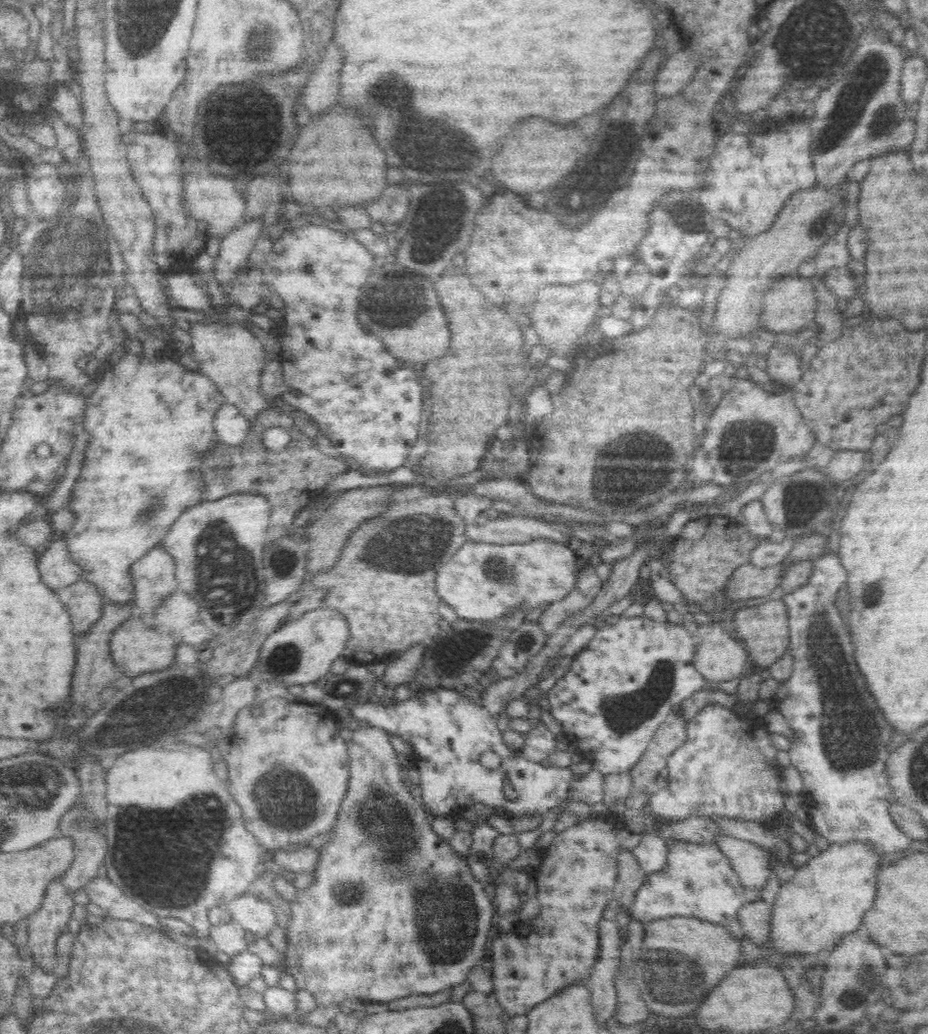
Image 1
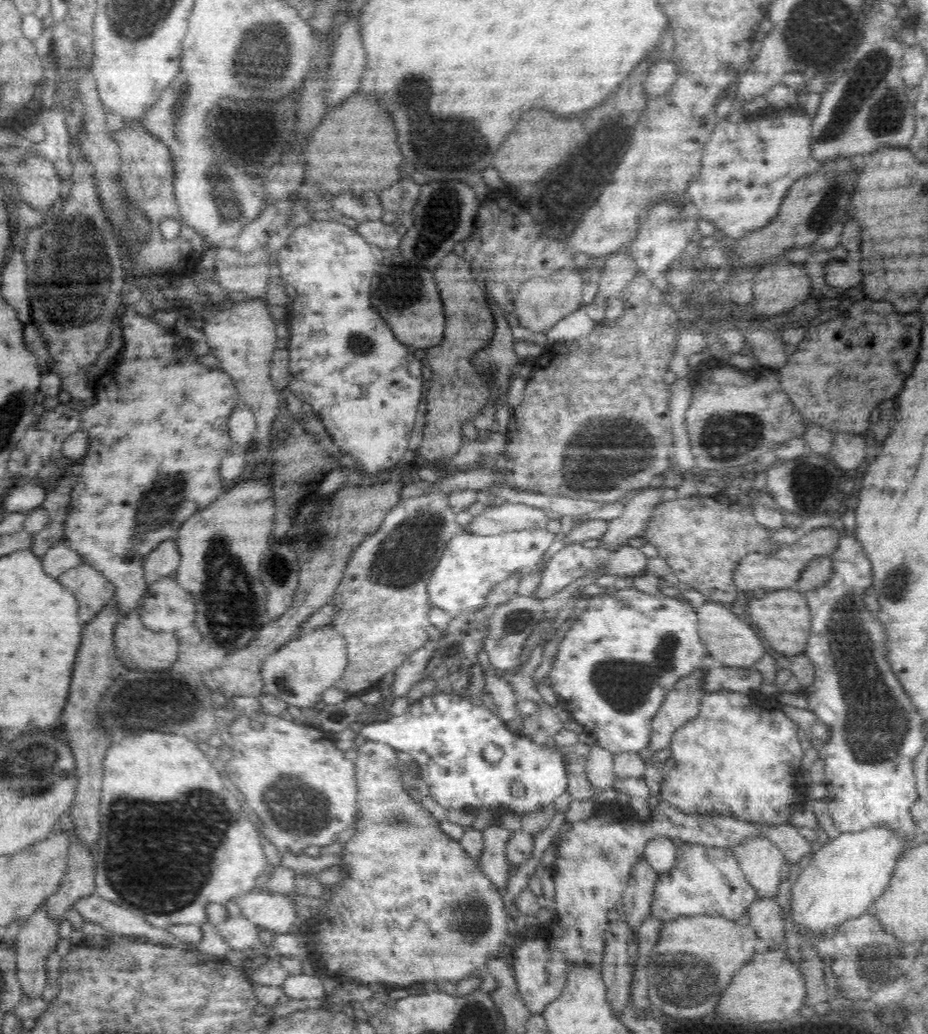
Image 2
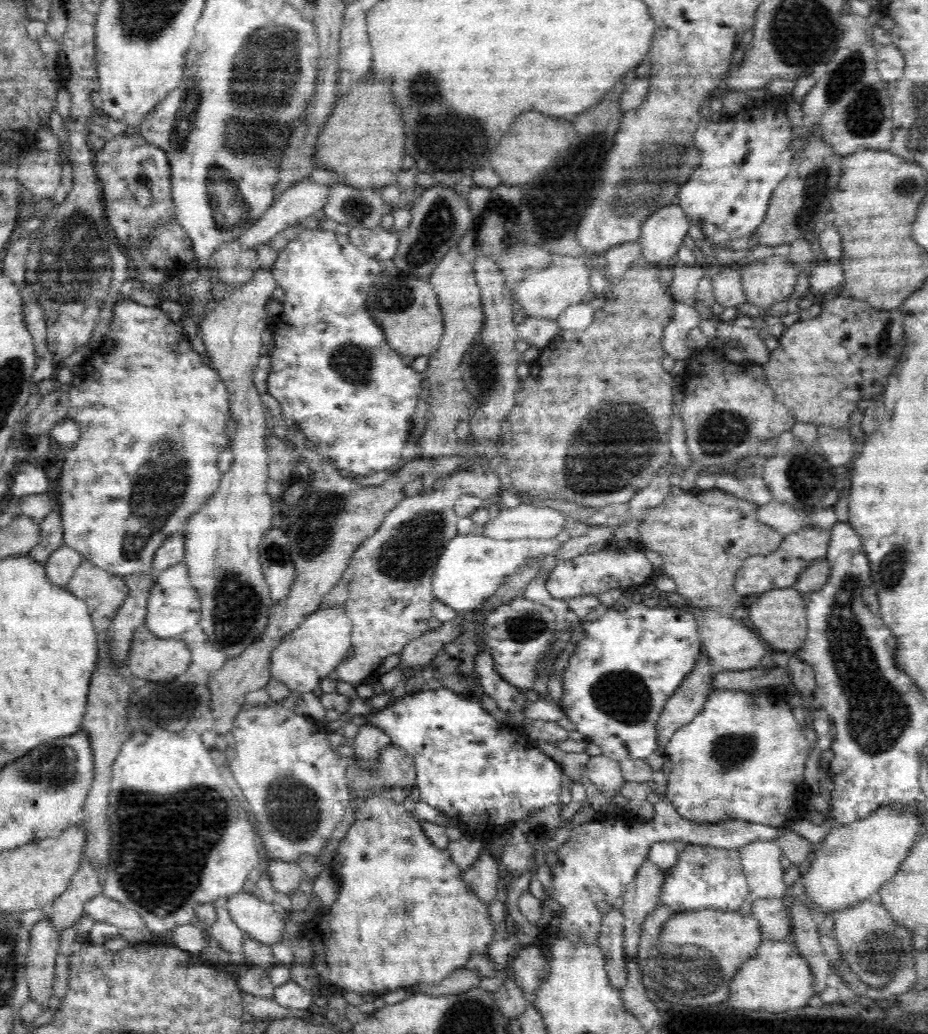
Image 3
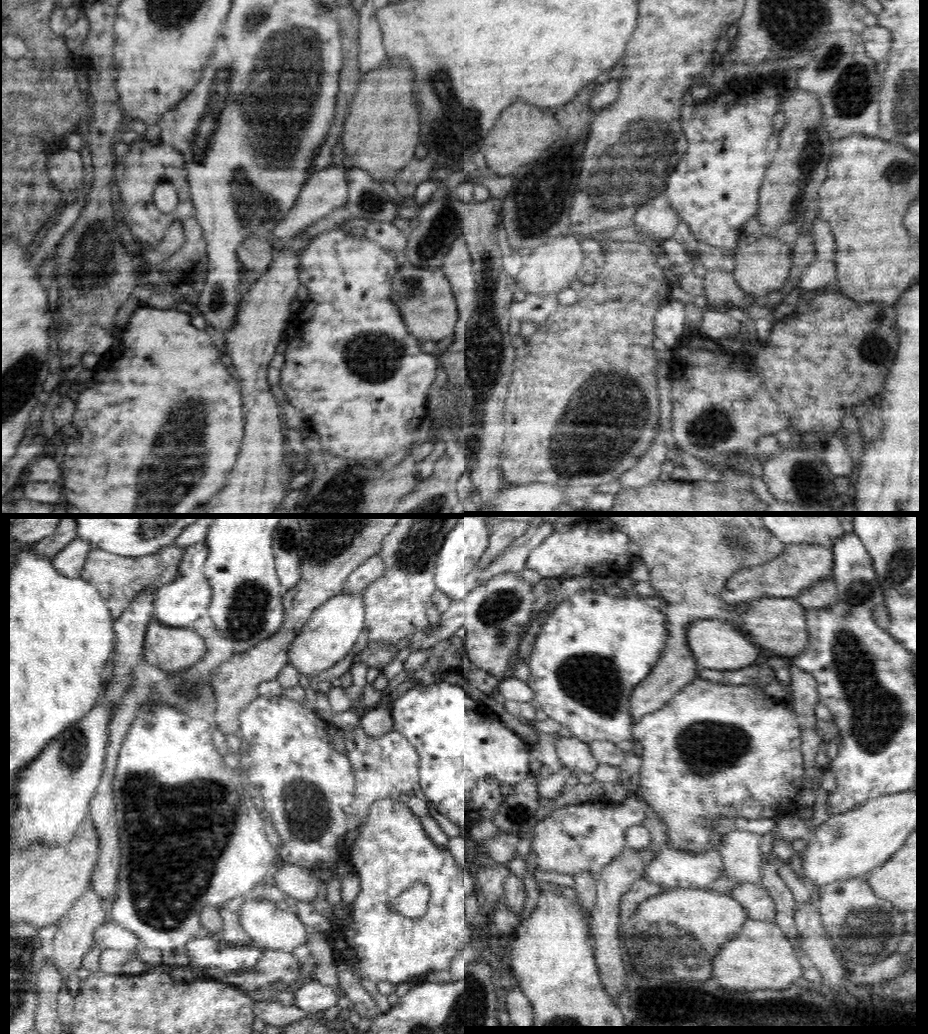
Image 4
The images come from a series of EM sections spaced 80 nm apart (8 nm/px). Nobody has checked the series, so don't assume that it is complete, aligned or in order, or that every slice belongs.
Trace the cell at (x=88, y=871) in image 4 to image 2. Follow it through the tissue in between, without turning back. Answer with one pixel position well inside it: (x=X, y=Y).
(x=10, y=889)

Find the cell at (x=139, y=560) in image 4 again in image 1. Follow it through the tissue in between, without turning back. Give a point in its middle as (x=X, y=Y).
(x=85, y=603)

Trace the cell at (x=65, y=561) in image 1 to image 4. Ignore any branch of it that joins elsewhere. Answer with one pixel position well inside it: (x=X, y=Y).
(x=69, y=562)

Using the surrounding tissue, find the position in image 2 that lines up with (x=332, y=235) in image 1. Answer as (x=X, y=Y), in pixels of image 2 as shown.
(x=342, y=231)

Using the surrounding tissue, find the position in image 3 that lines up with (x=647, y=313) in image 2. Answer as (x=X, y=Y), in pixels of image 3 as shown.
(x=645, y=308)

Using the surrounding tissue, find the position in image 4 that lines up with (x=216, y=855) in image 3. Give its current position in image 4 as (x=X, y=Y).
(x=227, y=863)

